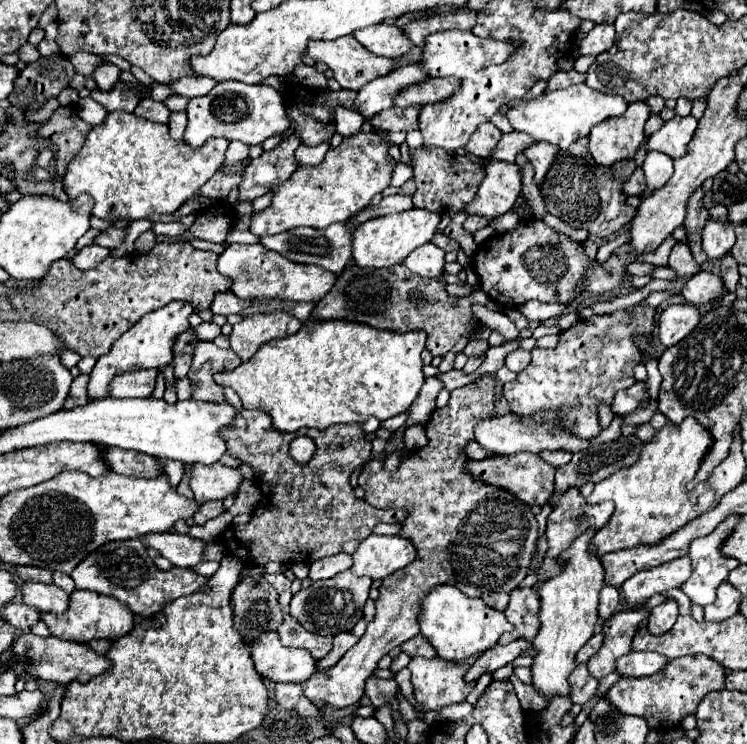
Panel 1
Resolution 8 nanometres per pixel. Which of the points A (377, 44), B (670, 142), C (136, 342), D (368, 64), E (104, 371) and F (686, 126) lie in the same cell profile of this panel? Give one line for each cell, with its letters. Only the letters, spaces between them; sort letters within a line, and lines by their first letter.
A
B F
C E
D

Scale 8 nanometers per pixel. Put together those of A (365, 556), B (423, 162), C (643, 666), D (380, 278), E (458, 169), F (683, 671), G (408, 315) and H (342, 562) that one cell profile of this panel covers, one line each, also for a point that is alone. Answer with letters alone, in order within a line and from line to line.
A
B E
C
D G
F
H

